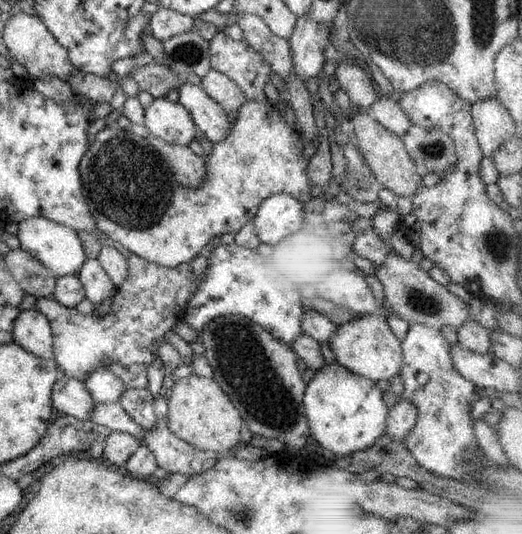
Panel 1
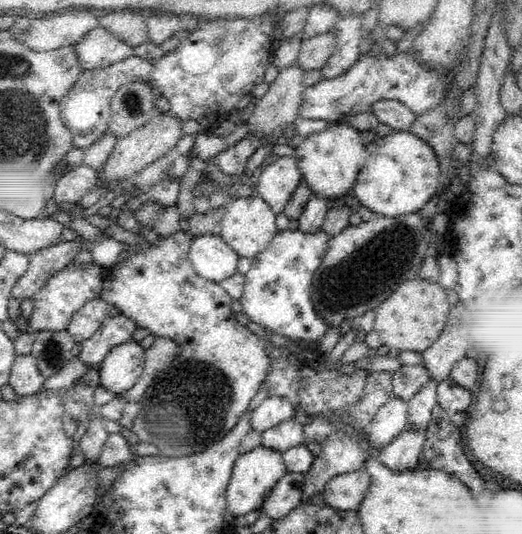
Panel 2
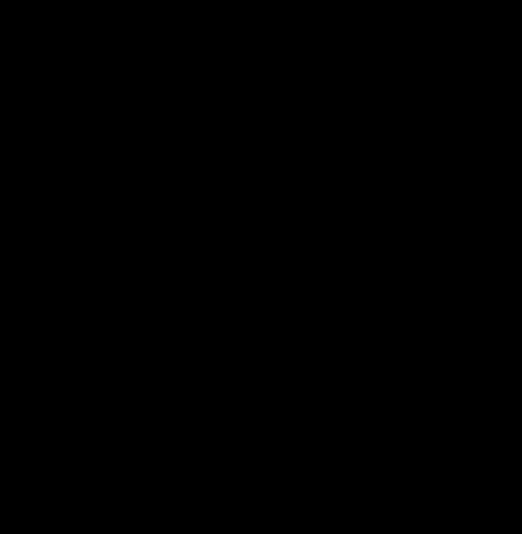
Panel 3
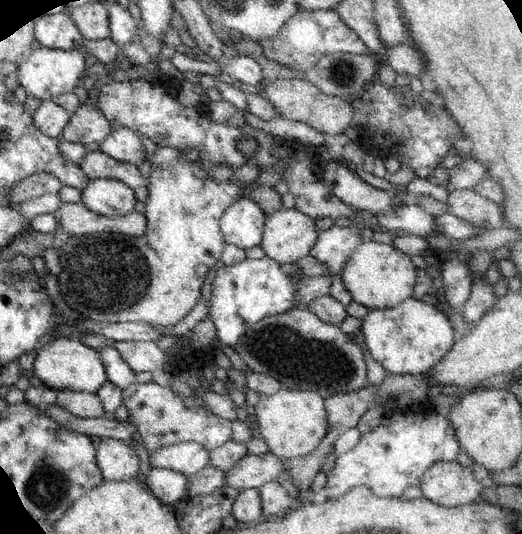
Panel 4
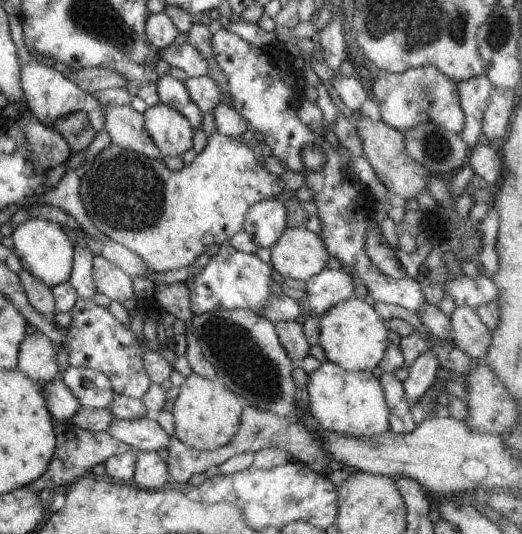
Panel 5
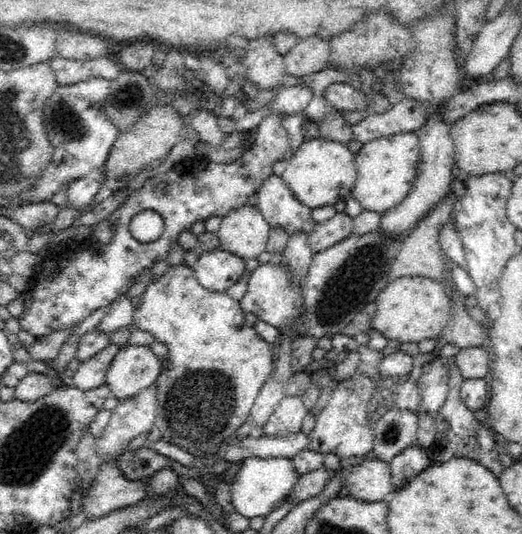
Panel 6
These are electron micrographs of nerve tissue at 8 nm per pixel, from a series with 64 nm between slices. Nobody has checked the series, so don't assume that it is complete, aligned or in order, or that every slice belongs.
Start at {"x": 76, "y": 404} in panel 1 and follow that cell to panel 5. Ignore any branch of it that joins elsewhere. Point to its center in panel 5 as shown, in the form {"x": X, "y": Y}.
{"x": 62, "y": 403}

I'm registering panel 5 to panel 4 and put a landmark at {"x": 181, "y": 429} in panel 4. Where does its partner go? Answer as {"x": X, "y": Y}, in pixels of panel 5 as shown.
{"x": 108, "y": 363}

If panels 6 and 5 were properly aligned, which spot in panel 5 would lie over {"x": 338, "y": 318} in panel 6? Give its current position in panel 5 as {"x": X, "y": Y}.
{"x": 204, "y": 339}

